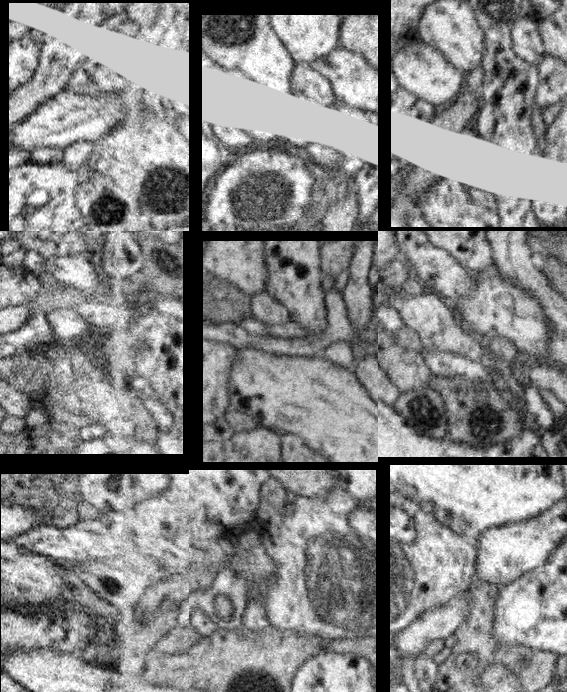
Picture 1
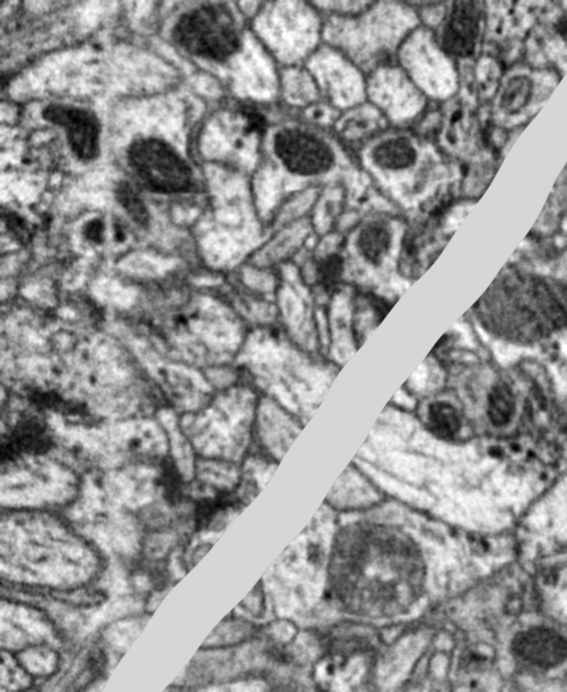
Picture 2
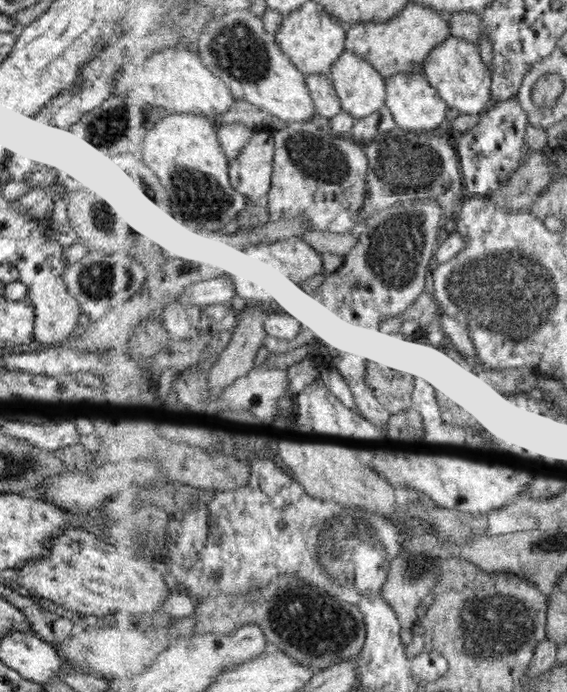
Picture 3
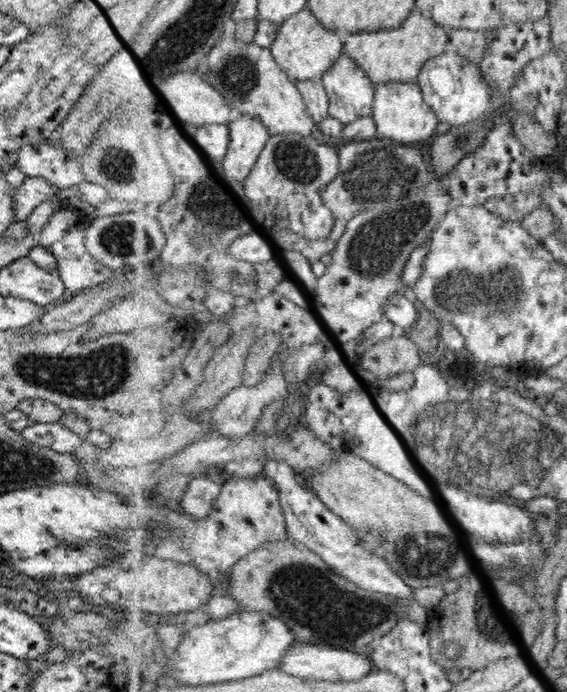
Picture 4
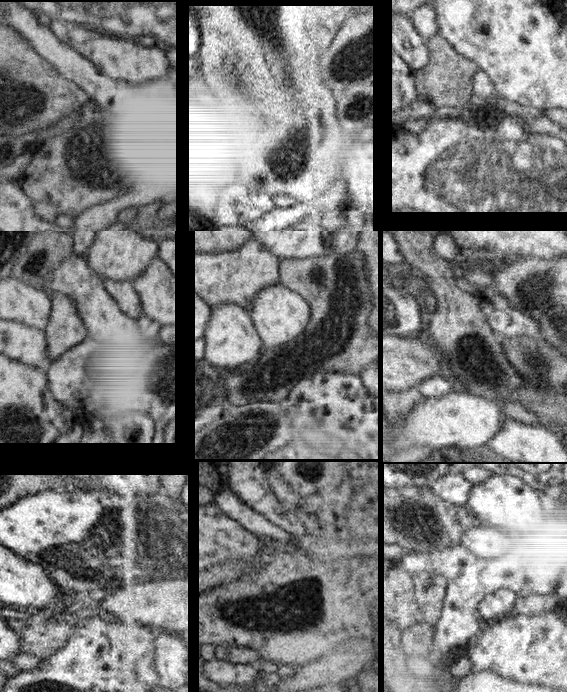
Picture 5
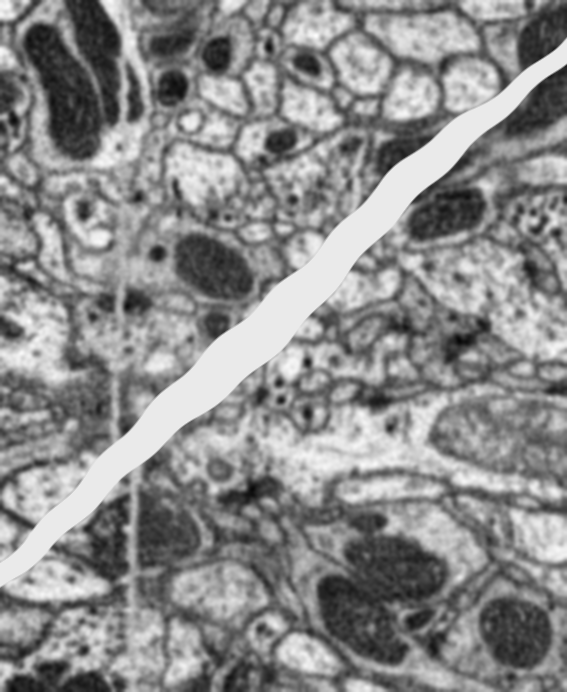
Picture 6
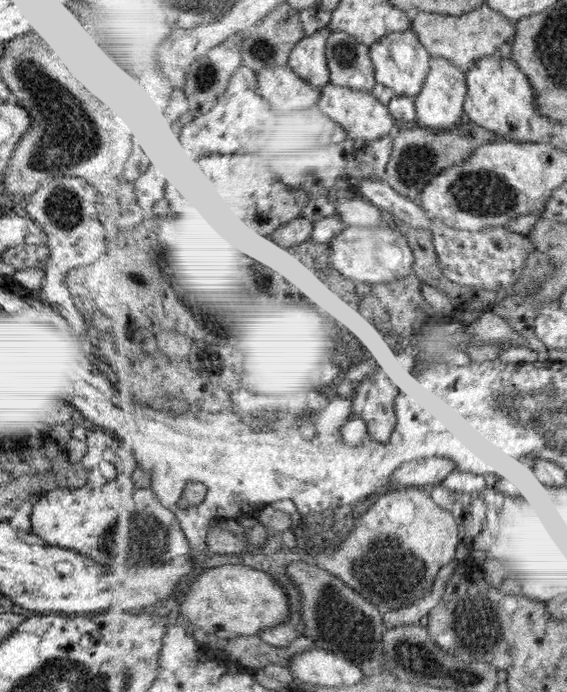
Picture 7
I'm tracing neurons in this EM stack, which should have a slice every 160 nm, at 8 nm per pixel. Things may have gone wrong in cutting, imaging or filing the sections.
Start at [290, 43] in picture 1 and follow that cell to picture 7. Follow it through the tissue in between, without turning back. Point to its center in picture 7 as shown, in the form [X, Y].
[366, 13]

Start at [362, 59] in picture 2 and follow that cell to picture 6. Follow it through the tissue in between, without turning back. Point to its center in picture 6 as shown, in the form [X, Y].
[427, 40]

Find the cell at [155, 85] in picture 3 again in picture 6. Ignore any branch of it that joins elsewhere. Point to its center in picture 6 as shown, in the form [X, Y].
[227, 93]

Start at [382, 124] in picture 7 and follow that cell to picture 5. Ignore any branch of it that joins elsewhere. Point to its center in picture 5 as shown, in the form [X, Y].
[105, 321]

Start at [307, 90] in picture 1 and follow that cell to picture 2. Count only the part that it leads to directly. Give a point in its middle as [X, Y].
[300, 90]

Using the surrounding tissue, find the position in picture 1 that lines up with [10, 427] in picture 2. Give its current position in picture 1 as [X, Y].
[19, 445]

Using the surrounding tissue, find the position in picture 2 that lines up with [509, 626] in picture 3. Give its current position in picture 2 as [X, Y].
[542, 646]

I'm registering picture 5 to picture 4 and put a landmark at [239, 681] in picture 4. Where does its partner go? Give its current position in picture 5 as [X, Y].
[426, 454]

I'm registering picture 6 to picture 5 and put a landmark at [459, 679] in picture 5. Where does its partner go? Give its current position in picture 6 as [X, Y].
[268, 455]

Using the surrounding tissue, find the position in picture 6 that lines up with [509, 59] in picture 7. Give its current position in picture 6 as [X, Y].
[496, 64]

